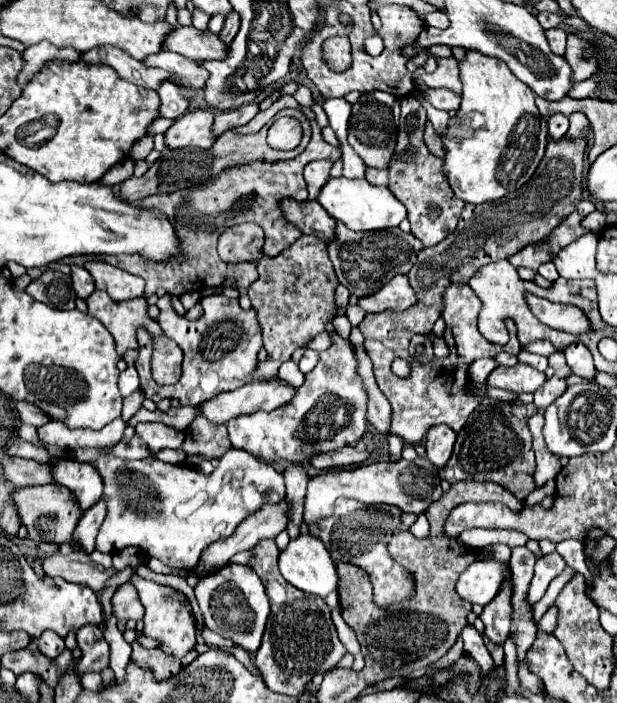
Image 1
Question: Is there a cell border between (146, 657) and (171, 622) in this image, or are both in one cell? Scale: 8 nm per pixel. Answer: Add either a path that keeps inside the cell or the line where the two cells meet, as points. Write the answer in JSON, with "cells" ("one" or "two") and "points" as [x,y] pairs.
{"cells":"two","points":[[157,648],[160,651],[163,651],[166,655],[168,655],[168,657],[176,658],[179,660],[183,659],[190,651],[195,650]]}

